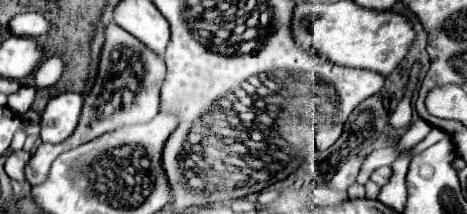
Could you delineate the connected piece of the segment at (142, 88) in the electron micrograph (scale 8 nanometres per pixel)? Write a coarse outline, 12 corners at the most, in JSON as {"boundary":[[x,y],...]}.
{"boundary":[[116,23],[78,131],[42,143],[30,185],[54,159],[110,129],[158,113],[164,61]]}

